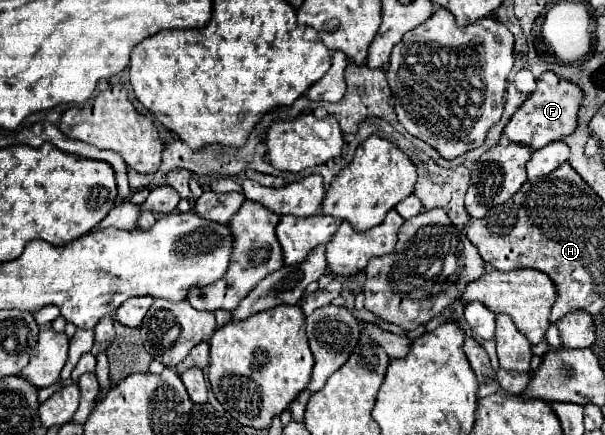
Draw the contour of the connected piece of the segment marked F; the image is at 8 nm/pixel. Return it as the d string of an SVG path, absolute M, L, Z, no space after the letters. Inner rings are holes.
M545 71L537 79L537 89L527 97L527 101L509 119L509 123L505 127L505 137L509 141L517 141L517 143L529 145L533 149L541 149L541 147L549 145L551 141L565 139L567 135L571 135L577 129L583 97L585 97L585 93L577 83L563 79L553 71Z

